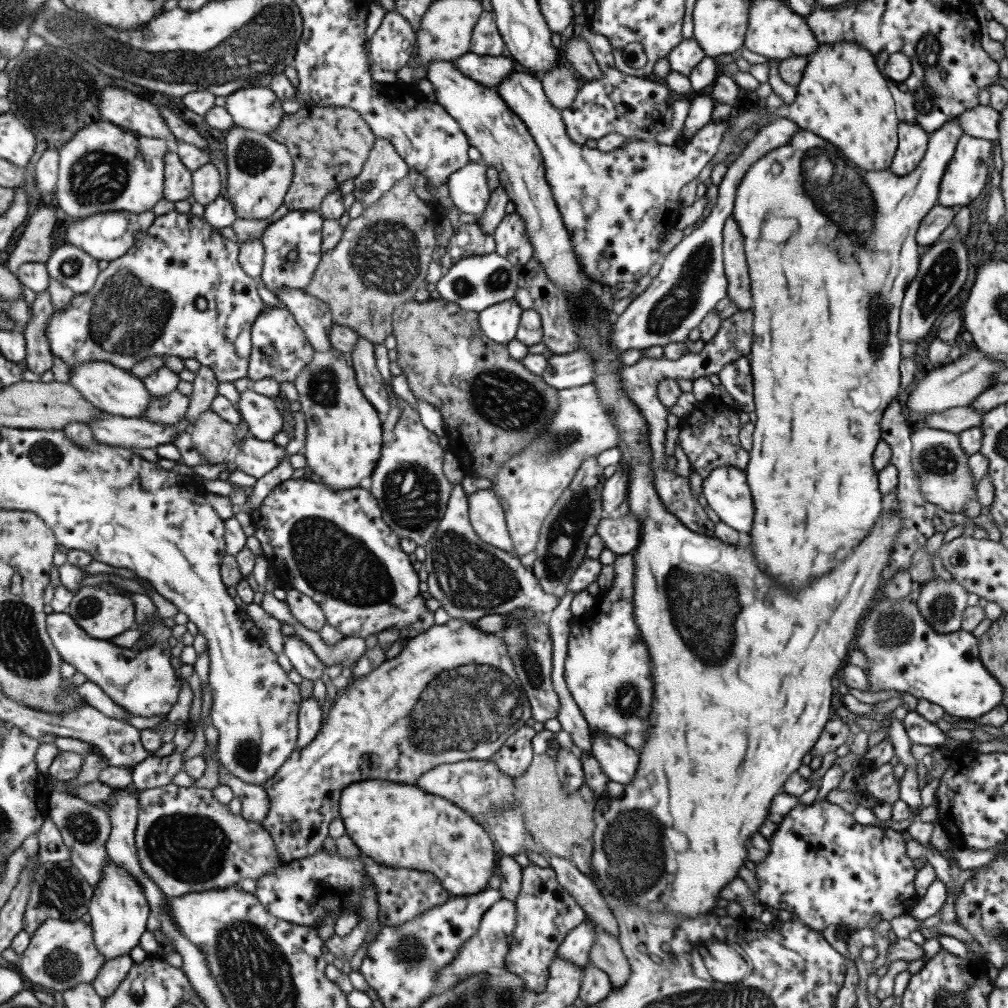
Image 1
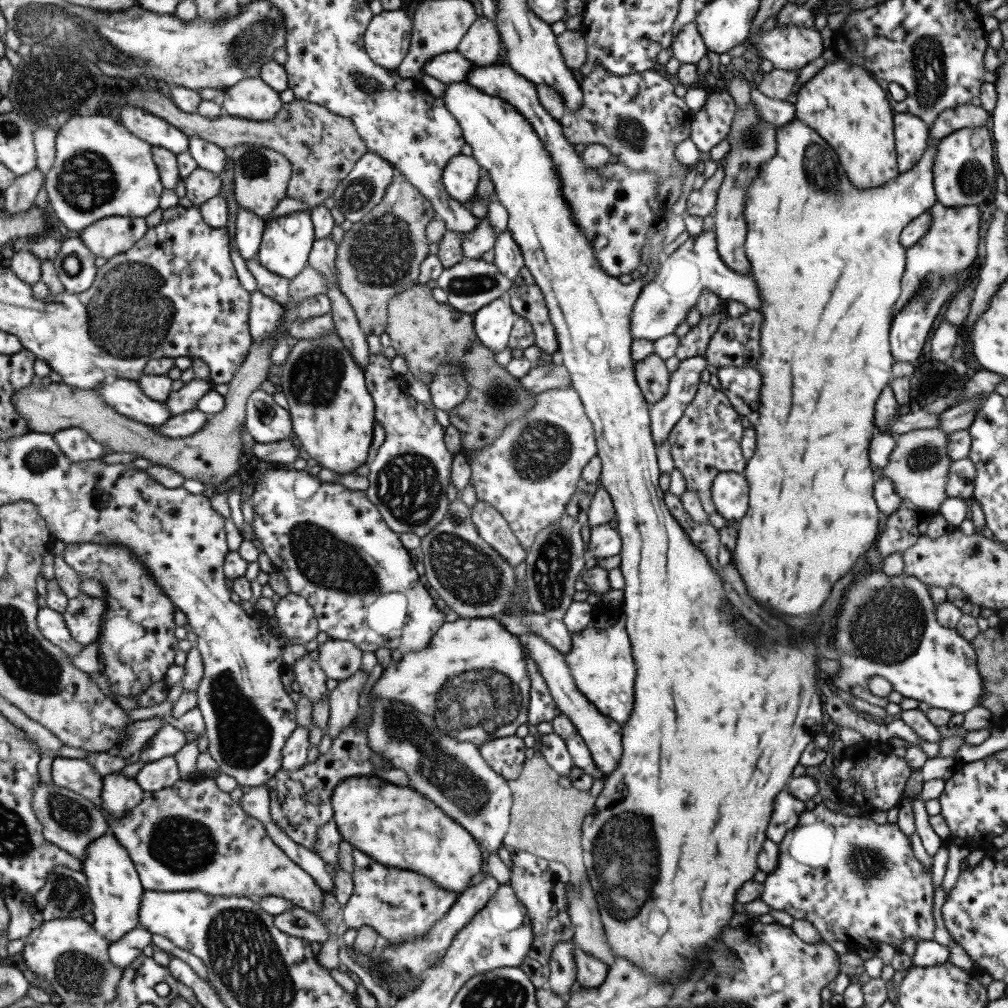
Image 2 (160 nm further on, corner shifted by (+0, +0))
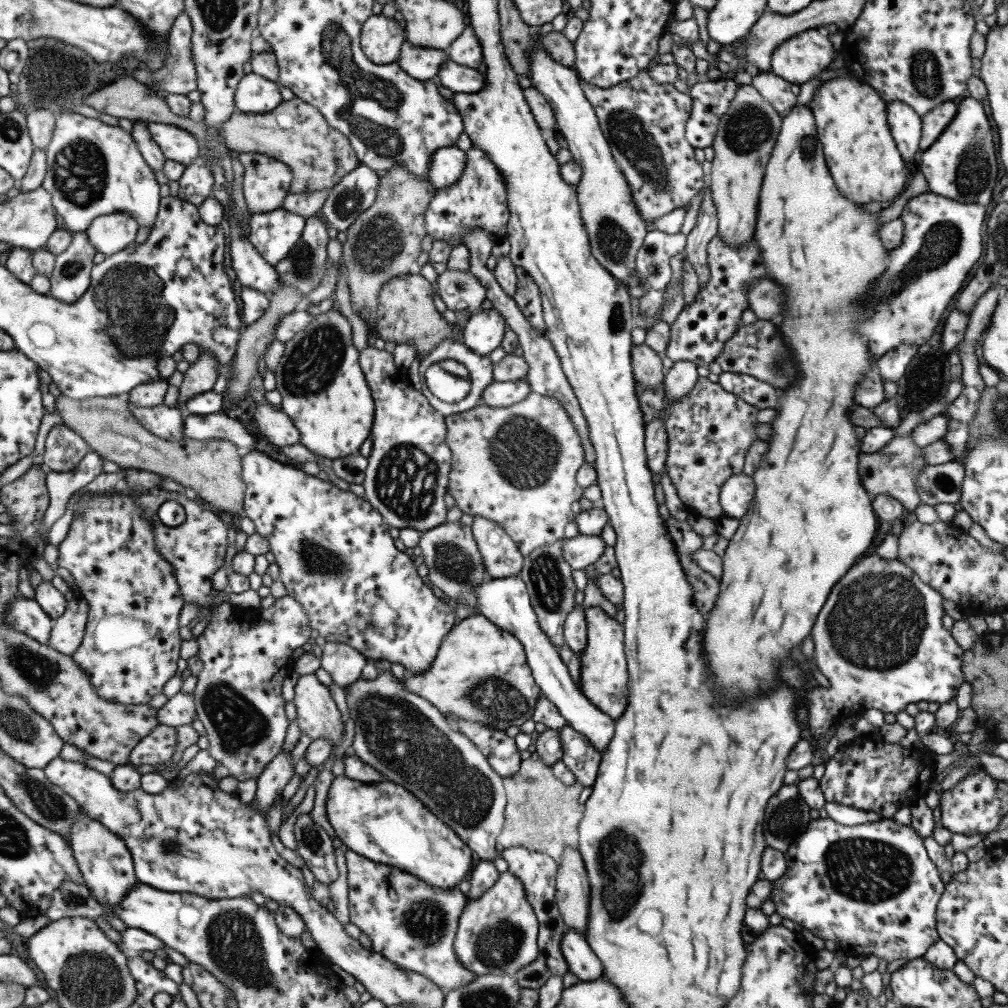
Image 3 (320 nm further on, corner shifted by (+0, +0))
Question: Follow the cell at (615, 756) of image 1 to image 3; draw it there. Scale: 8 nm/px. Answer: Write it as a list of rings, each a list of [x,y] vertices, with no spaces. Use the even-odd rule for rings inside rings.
[[[517,574],[509,578],[489,579],[474,586],[474,595],[477,599],[476,614],[484,616],[495,626],[510,632],[519,639],[524,650],[526,663],[540,694],[553,703],[558,713],[567,721],[567,725],[585,736],[602,754],[611,740],[614,720],[597,710],[581,694],[578,685],[571,680],[567,672],[568,668],[559,658],[559,650],[549,642],[545,633],[539,628],[536,616],[533,614],[533,609],[531,609],[529,603],[525,583]]]

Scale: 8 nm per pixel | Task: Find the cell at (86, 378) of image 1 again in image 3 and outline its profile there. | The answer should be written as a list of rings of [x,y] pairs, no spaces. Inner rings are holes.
[[[124,397],[127,406],[136,419],[151,434],[167,440],[177,440],[183,436],[183,415],[177,407],[167,407],[163,404],[155,407],[135,407]]]

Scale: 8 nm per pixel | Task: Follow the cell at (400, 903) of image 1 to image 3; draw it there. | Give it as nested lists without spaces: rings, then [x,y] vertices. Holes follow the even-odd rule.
[[[348,849],[344,857],[347,867],[349,922],[357,926],[371,941],[372,951],[381,954],[383,958],[403,970],[420,974],[445,992],[465,986],[476,977],[474,972],[464,968],[451,950],[458,927],[458,918],[466,903],[466,896],[459,889],[456,887],[440,889],[430,886],[411,874],[371,862]]]

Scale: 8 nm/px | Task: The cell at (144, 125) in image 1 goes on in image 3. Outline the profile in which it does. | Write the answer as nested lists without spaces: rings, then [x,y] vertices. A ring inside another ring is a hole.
[[[155,122],[143,124],[167,161],[177,162],[183,167],[196,162],[200,154],[200,145],[194,136],[171,124]]]

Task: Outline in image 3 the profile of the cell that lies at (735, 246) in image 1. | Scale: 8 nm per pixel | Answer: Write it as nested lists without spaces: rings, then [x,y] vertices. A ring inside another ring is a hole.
[[[745,79],[728,109],[719,117],[712,148],[709,190],[717,217],[716,235],[732,249],[745,246],[754,234],[763,171],[780,130],[779,113]]]

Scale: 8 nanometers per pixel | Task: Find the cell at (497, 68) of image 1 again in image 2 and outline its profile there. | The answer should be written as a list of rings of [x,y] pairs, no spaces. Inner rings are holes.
[[[455,50],[442,52],[427,59],[421,67],[421,72],[447,84],[448,82],[461,82],[467,71],[474,66],[475,64],[469,62]]]

